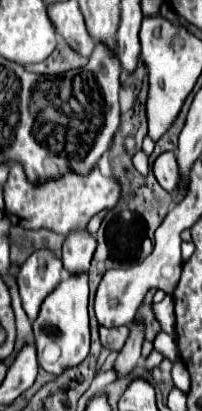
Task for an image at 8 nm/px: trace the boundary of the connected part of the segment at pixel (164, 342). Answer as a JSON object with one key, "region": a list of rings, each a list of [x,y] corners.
{"region":[[[161,332],[157,338],[155,338],[155,342],[153,342],[153,346],[155,346],[155,350],[159,350],[167,360],[171,360],[171,362],[179,362],[181,358],[181,354],[179,354],[179,348],[177,348],[177,338],[175,338],[175,334],[165,334],[165,332]]]}

